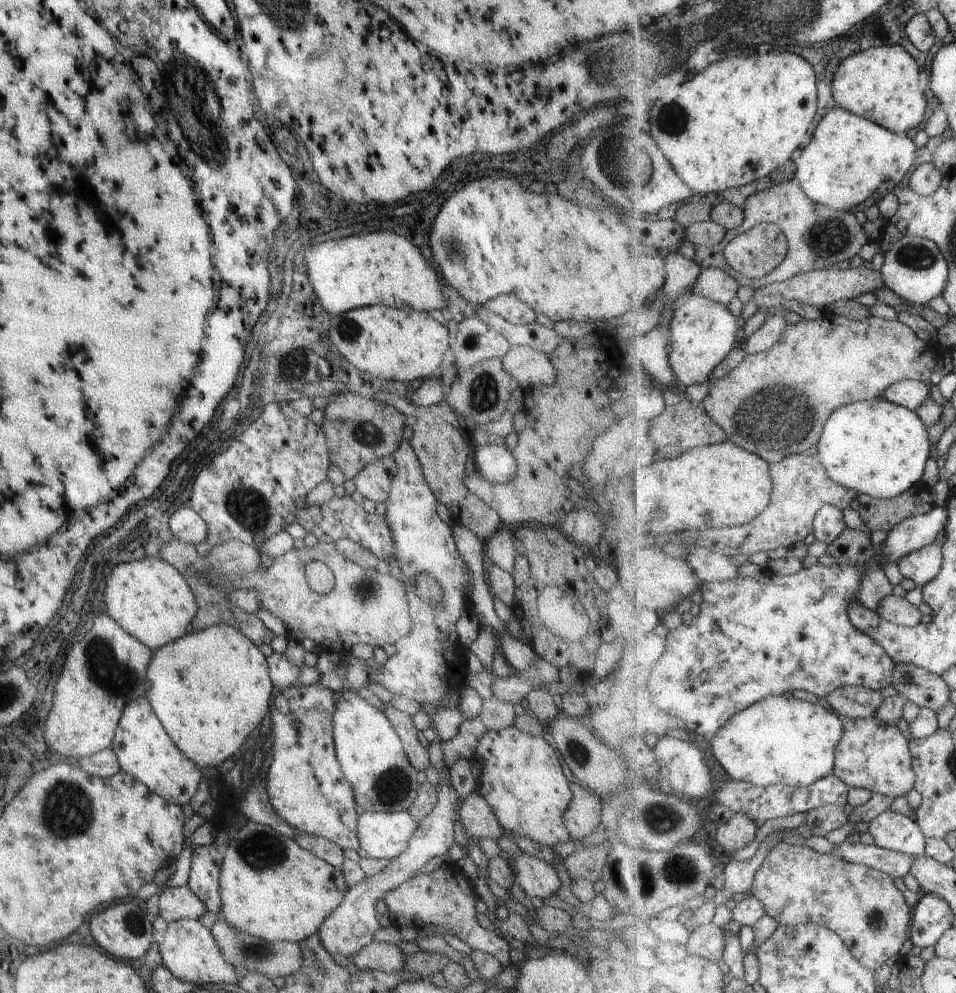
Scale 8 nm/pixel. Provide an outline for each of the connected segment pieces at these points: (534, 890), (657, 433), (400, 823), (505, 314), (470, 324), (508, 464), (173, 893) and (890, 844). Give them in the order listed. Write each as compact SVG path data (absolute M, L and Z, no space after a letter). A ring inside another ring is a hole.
M527 853L513 860L517 884L527 896L544 899L560 888L557 871L549 863Z
M690 399L674 405L667 405L658 416L651 418L651 422L650 438L656 442L660 451L675 447L684 452L695 447L708 447L724 443L730 438L727 431L713 422L701 404L692 402Z
M363 811L356 820L358 848L367 857L393 858L407 848L416 820L405 811Z
M497 295L483 306L491 314L497 315L514 325L526 325L535 322L536 313L513 295Z
M479 316L457 323L457 334L448 338L448 350L442 357L437 373L455 363L457 373L467 370L473 363L491 357L501 358L510 344L495 329L481 322Z
M505 444L476 445L473 448L473 466L489 482L509 482L517 470L516 458Z
M187 885L165 889L154 903L158 915L166 923L177 919L198 919L206 910L205 905L190 892Z
M885 810L874 818L867 829L874 838L874 844L908 855L925 852L925 835L914 818L909 815Z

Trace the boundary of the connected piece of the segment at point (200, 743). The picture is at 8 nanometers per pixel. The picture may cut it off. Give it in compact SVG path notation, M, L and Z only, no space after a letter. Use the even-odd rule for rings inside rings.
M219 623L204 629L189 629L151 653L145 667L143 695L171 742L199 769L217 766L229 758L267 712L272 684L266 658L257 647L236 628Z

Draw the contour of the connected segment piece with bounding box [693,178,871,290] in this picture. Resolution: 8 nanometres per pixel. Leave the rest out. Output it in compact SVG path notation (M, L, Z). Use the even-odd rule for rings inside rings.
M795 179L776 184L769 190L758 192L750 196L744 204L744 223L737 228L728 229L725 238L712 247L696 247L693 260L703 270L716 268L730 274L740 286L749 285L755 290L770 285L780 283L796 277L798 274L810 273L811 271L824 271L831 269L833 264L851 262L859 254L859 249L871 241L865 234L862 224L855 218L855 213L849 210L835 210L833 207L816 203L804 191L801 183ZM761 223L773 223L783 229L788 238L788 256L771 274L760 279L750 279L738 273L724 258L725 247L742 232L751 230L755 225Z

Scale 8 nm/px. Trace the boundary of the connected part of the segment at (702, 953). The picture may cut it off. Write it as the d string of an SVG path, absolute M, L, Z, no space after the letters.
M710 922L689 933L687 941L689 954L706 958L713 962L724 960L726 936L722 927Z

